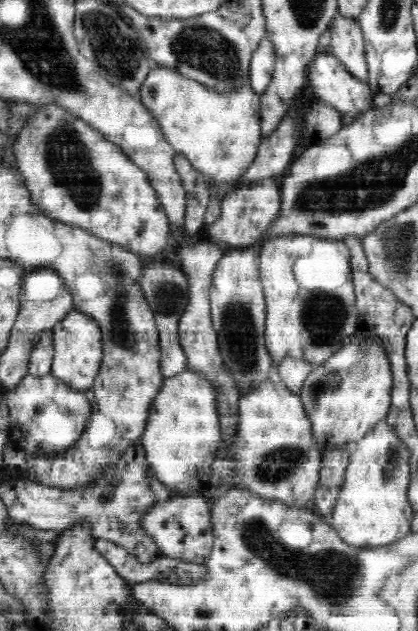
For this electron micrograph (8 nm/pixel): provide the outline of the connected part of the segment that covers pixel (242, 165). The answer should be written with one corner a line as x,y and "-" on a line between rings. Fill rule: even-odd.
168,67
153,68
136,95
162,127
162,134
175,154
184,155
196,170
205,174
209,185
221,190
222,198
211,197
205,214
206,225
220,216
220,206
226,194
236,189
242,175
254,162
260,140
260,95
251,85
237,91
218,93
197,80
188,79

